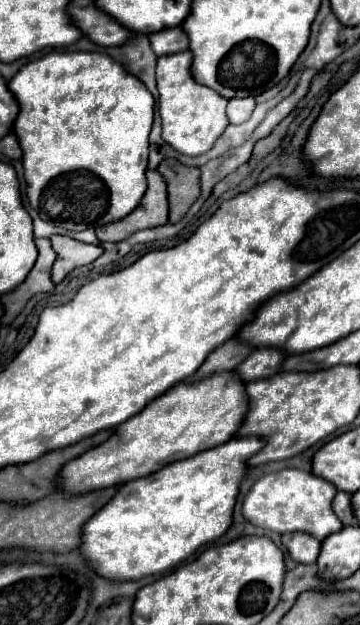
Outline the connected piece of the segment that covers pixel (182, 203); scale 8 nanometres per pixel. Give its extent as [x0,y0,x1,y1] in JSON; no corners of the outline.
[158,159,200,223]

